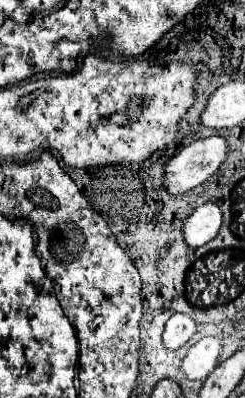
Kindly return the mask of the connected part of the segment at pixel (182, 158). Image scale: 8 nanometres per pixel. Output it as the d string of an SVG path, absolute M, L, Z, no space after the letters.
M223 137L197 139L183 145L163 169L163 187L171 195L181 195L203 181L207 181L227 157L227 143Z

